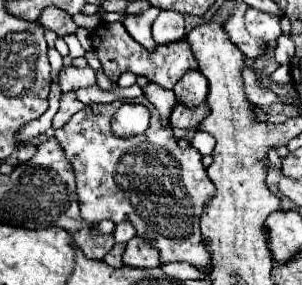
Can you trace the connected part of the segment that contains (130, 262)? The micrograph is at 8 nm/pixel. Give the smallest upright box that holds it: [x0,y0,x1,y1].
[123,236,159,268]

